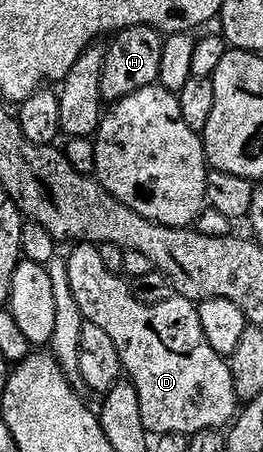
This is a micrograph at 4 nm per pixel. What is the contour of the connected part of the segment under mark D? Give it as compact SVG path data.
M77 244L70 250L67 263L71 292L84 321L109 331L120 365L138 390L142 422L148 433L192 436L201 430L228 427L239 413L233 373L229 362L205 335L198 307L180 296L153 305L141 302L129 295L130 283L117 270L109 270L96 245Z

